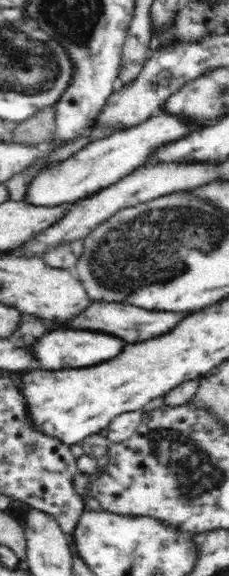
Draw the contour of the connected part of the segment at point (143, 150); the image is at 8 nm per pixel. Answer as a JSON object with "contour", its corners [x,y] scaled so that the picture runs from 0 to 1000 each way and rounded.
{"contour":[[[707,194],[585,220],[515,226],[467,238],[384,248],[275,280],[183,290],[122,318],[105,349],[179,359],[328,352],[402,333],[507,319],[541,306],[576,302],[598,290],[629,288],[642,274],[699,252],[799,241],[799,236],[865,224],[873,222],[838,222],[795,203]]]}

